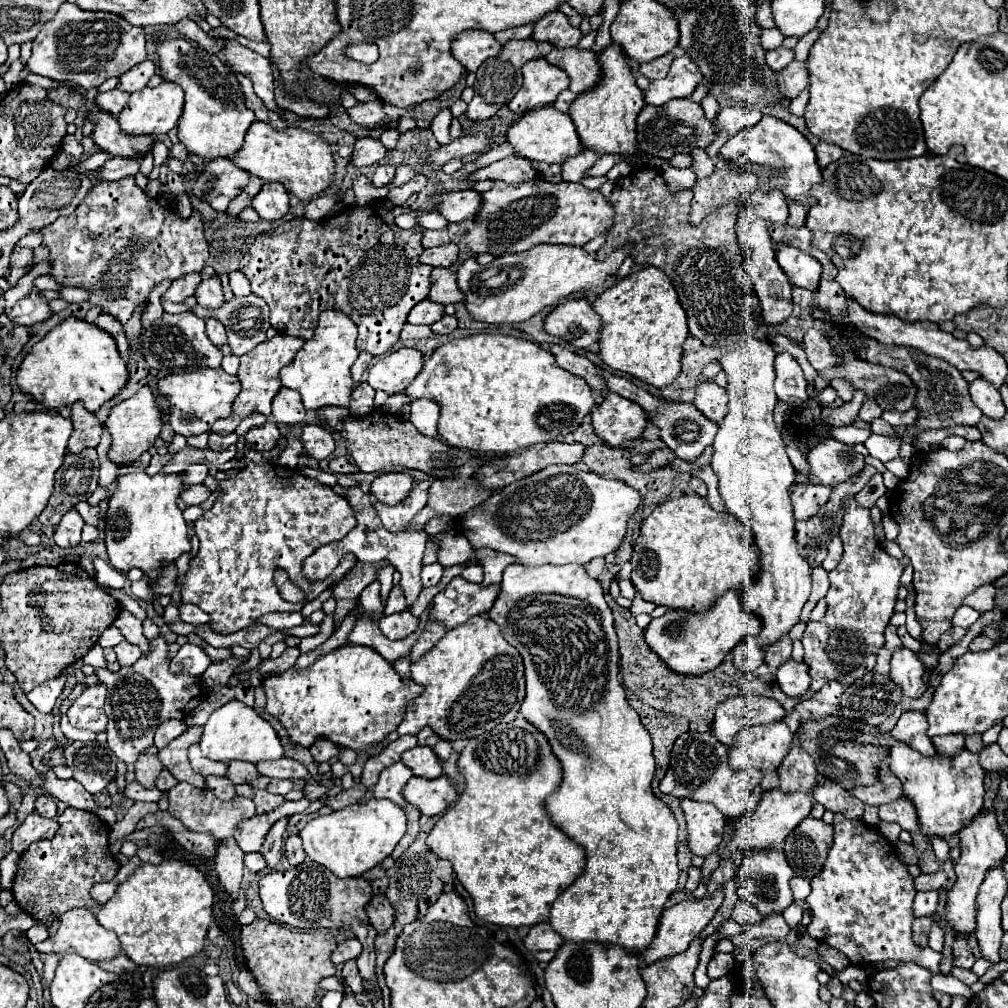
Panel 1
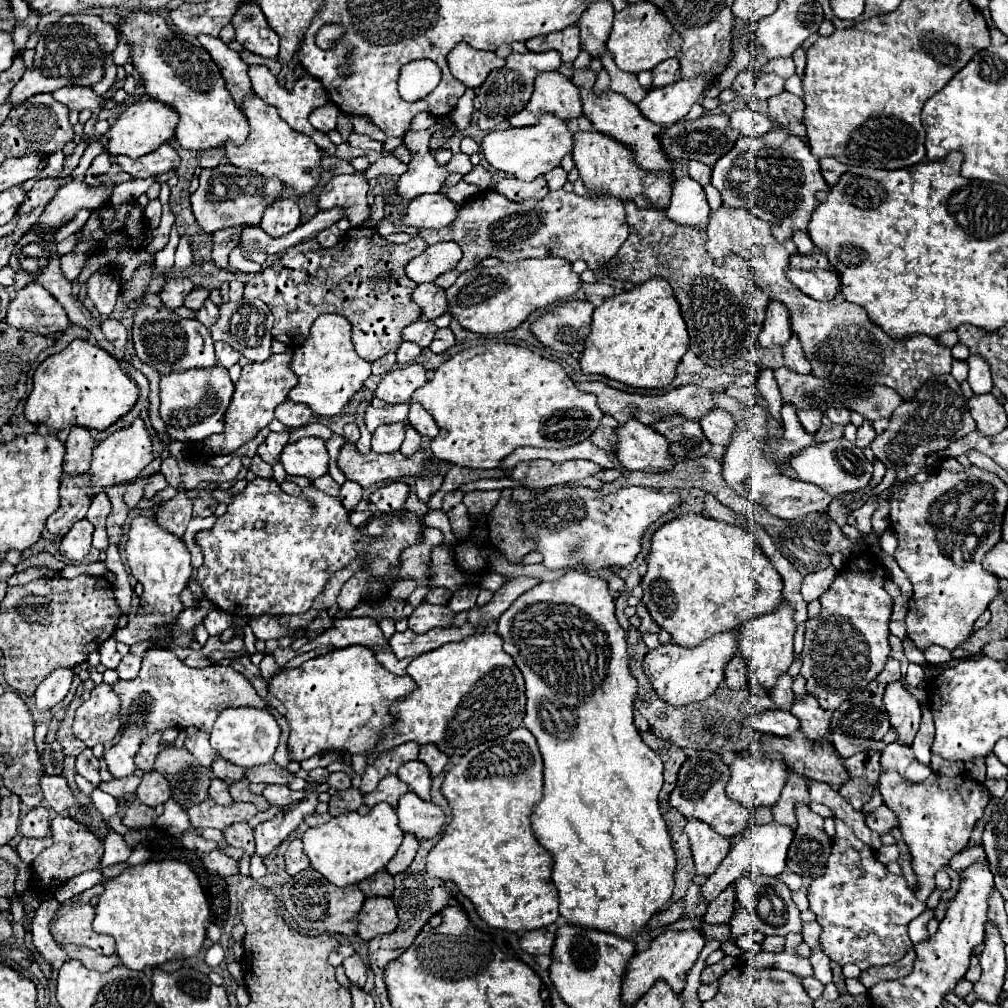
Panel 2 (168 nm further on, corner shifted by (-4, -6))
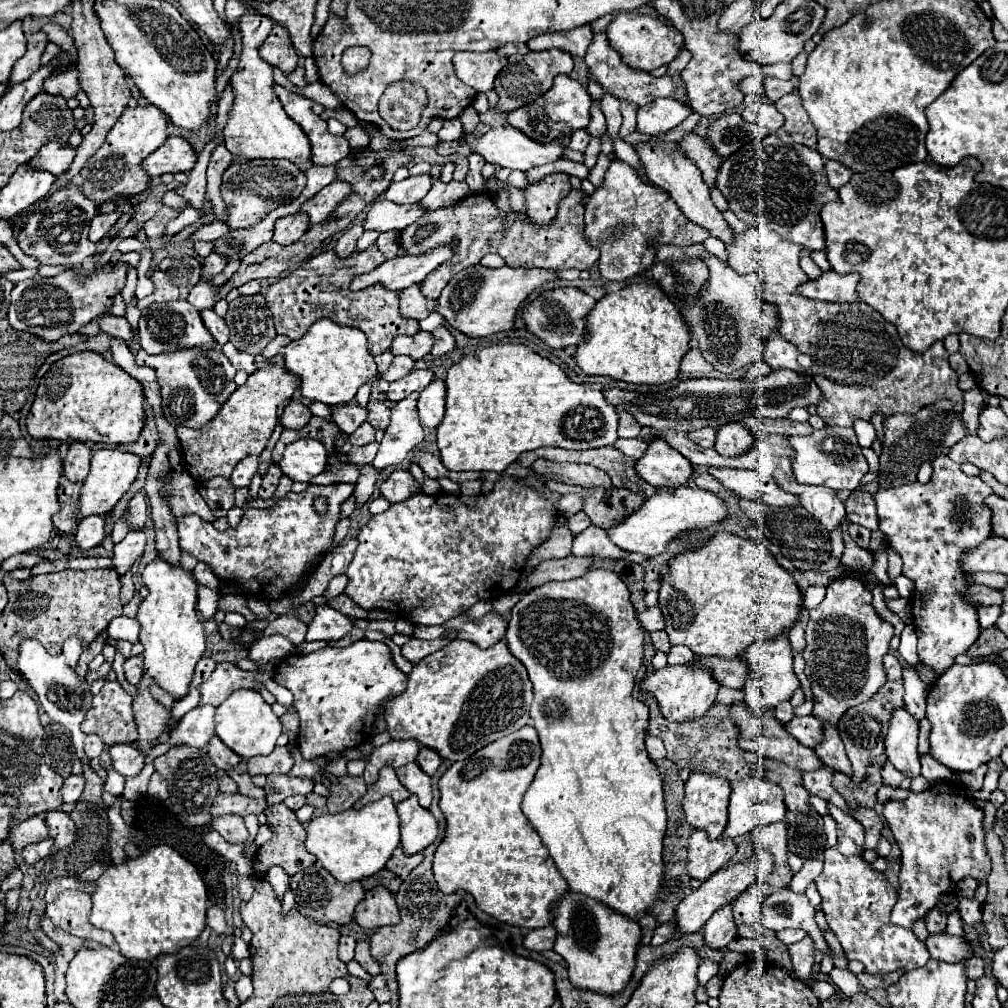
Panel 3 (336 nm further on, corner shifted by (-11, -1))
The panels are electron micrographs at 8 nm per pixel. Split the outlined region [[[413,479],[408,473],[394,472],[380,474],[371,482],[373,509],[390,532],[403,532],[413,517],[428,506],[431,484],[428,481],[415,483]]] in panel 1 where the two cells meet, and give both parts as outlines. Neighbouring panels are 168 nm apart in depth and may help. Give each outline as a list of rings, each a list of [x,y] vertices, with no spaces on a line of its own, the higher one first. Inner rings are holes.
[[[405,472],[380,474],[371,482],[370,494],[373,500],[393,506],[409,495],[415,483],[413,479]]]
[[[428,481],[414,483],[411,492],[405,499],[393,506],[387,506],[379,501],[373,500],[373,509],[379,514],[385,529],[393,533],[403,532],[413,517],[425,508],[428,501],[429,488],[431,484]]]

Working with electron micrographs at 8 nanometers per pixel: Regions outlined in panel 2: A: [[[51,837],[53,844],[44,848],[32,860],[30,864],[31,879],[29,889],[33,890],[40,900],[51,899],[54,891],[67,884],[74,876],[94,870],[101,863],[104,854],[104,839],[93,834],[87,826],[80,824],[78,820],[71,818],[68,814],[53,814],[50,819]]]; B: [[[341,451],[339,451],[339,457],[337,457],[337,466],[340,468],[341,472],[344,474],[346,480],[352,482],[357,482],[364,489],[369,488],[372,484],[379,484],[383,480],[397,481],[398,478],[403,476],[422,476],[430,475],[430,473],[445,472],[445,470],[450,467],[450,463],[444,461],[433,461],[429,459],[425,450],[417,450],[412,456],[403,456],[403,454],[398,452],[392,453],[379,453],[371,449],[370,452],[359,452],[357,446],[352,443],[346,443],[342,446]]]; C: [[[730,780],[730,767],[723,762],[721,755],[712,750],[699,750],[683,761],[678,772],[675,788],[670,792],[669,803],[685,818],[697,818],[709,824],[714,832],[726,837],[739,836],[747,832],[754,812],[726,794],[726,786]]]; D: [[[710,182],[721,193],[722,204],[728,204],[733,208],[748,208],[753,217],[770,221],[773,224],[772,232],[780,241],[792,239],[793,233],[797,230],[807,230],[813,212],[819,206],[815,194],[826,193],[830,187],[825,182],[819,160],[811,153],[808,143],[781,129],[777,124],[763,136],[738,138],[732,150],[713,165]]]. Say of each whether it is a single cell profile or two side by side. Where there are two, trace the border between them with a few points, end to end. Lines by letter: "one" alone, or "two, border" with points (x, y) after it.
A: one
B: one
C: one
D: one

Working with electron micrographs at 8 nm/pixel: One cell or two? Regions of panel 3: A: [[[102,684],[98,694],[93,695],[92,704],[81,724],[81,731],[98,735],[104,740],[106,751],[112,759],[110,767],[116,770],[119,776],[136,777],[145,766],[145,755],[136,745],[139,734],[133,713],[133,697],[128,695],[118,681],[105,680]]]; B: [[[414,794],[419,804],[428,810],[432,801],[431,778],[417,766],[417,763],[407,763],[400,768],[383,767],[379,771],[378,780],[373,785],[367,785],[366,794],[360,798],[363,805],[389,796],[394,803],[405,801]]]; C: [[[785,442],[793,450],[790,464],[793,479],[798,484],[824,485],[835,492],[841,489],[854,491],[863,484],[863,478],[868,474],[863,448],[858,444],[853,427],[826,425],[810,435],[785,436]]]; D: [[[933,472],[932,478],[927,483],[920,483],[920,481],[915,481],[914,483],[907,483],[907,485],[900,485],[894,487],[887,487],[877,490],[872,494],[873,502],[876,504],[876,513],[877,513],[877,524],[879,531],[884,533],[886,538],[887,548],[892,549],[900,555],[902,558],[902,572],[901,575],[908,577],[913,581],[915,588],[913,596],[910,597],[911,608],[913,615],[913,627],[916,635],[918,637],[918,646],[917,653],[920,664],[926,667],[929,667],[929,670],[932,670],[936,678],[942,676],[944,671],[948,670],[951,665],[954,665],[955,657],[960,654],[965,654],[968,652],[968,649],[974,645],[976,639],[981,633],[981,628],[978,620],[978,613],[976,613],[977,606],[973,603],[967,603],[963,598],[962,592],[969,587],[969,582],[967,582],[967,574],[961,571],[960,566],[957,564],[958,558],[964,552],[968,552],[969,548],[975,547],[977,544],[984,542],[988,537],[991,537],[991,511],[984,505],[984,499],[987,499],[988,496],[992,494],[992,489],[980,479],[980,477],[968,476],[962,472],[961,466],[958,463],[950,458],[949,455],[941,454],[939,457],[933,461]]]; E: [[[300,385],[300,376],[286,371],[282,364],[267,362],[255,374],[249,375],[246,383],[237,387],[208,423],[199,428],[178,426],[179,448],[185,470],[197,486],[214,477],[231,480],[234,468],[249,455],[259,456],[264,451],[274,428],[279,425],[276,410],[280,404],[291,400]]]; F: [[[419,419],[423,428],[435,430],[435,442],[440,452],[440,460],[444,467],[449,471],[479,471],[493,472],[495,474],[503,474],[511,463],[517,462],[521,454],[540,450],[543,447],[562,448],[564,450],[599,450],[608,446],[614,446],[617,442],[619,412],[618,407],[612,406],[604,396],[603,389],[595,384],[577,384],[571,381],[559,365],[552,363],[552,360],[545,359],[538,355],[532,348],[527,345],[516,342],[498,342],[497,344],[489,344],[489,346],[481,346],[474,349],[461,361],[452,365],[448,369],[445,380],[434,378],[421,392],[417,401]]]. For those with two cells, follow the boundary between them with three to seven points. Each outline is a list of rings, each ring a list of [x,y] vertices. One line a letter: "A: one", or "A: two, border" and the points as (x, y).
A: two, border (135, 745), (132, 743), (116, 743), (107, 746)
B: two, border (395, 769), (397, 779), (411, 793)
C: one
D: one
E: one
F: two, border (445, 380), (444, 413), (435, 431)

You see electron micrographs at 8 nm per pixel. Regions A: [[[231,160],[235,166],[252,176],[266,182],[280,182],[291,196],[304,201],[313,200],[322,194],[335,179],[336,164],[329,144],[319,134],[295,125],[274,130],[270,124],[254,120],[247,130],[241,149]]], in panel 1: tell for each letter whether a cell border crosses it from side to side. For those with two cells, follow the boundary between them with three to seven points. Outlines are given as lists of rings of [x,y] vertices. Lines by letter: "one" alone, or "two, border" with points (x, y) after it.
A: one

